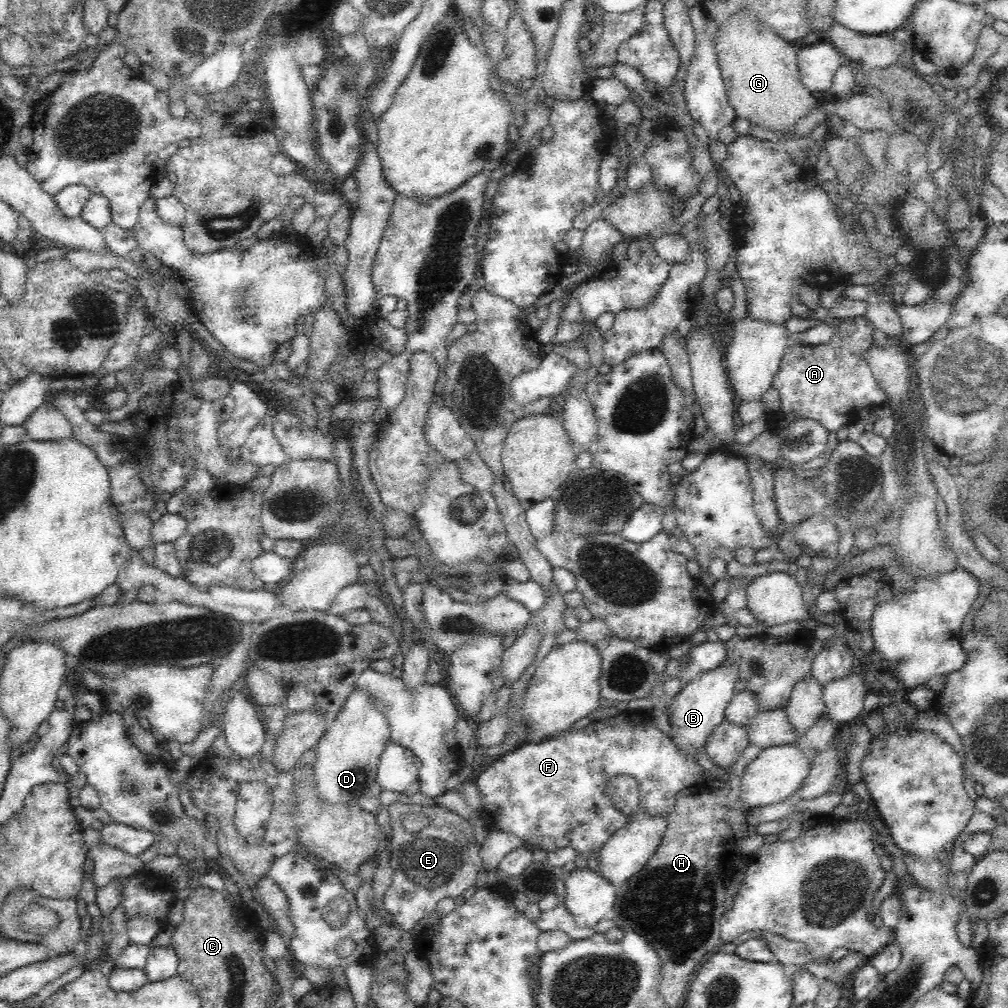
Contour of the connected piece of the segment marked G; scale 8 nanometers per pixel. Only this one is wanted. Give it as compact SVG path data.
M740 8L728 16L718 28L714 43L728 104L737 118L746 118L751 125L761 126L776 137L819 107L801 81L797 51L749 8Z

